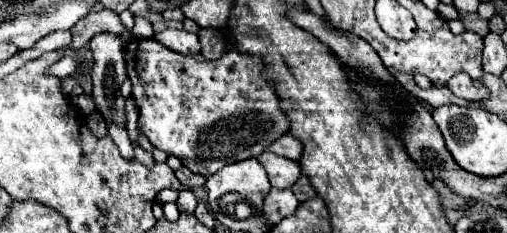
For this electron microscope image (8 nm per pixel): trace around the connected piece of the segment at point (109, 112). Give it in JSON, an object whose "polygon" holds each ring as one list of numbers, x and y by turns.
{"polygon":[[99,33,91,39,93,51,93,99,103,117,125,125,125,99,119,93,121,83,127,79,125,53,119,35]]}

